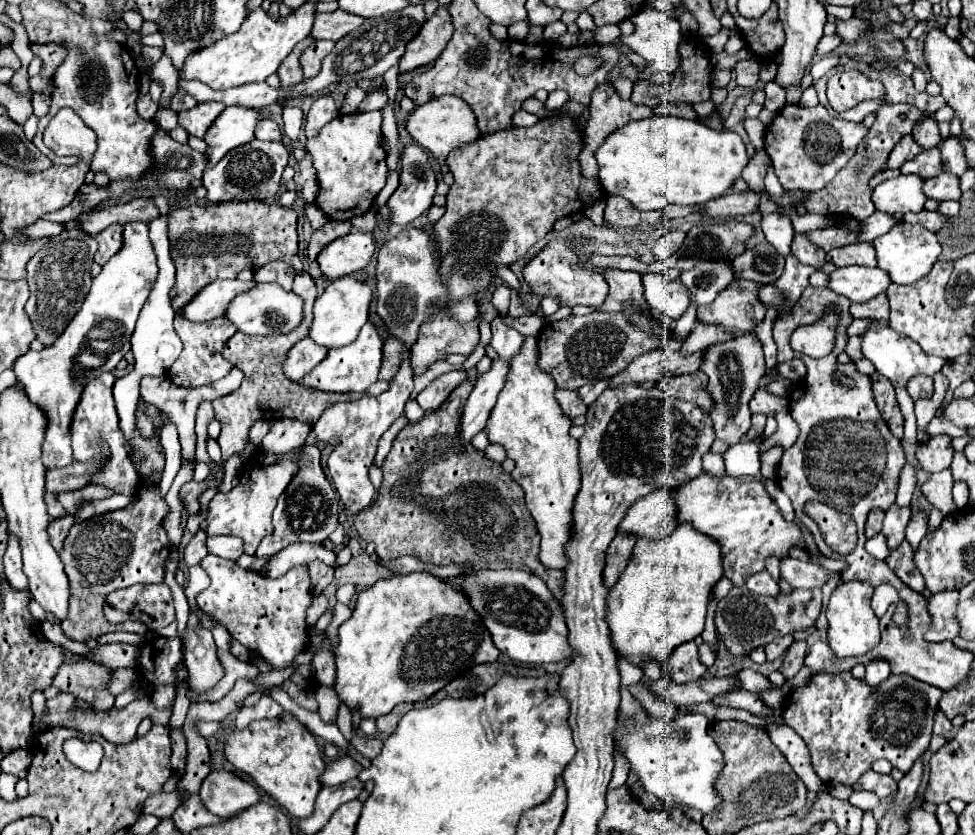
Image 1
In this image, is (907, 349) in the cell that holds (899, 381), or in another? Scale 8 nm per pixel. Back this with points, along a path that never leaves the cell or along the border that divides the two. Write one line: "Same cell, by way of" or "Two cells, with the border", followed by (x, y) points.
Same cell, by way of (906, 365)

